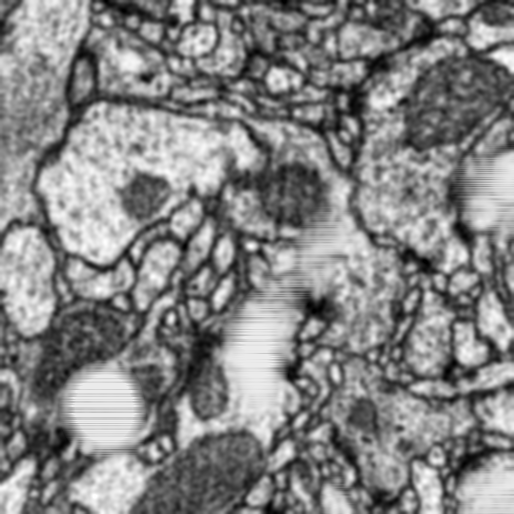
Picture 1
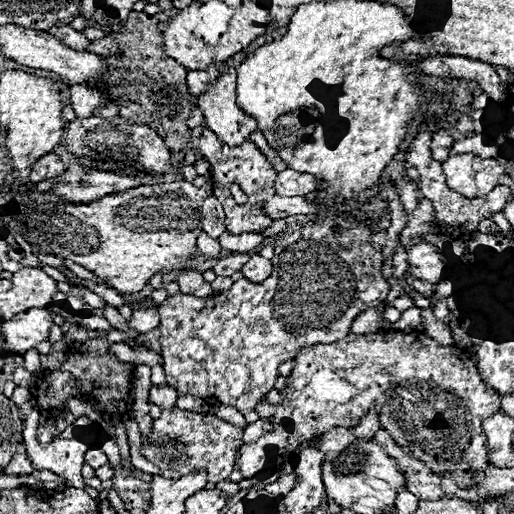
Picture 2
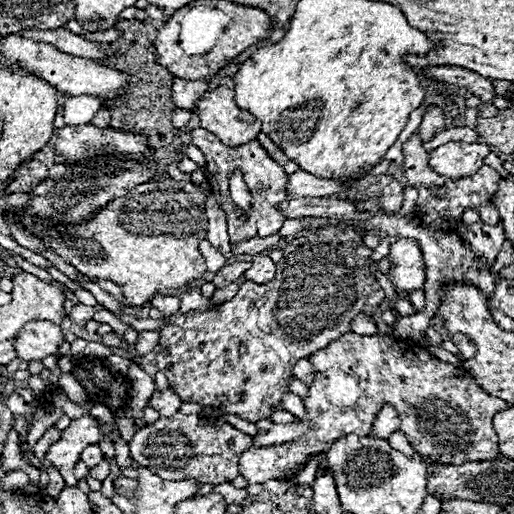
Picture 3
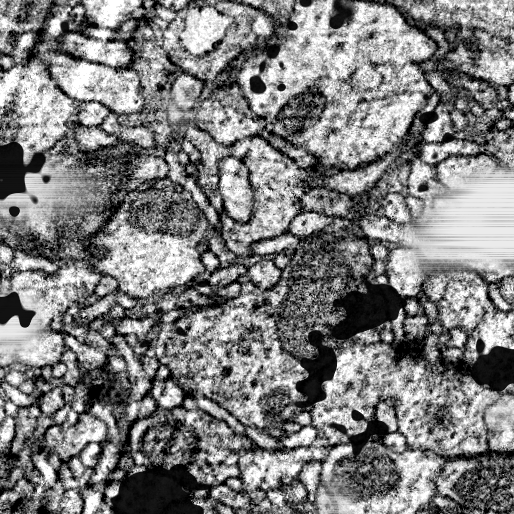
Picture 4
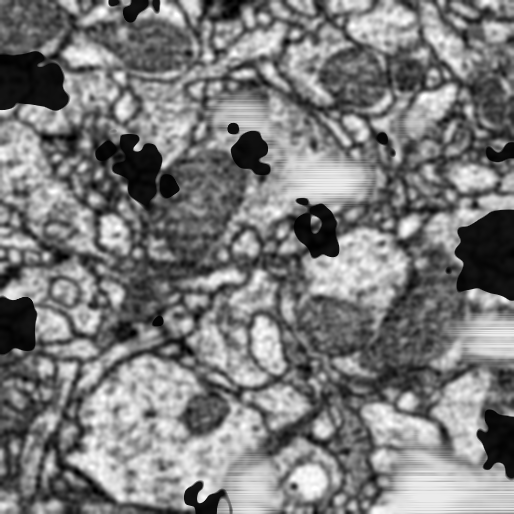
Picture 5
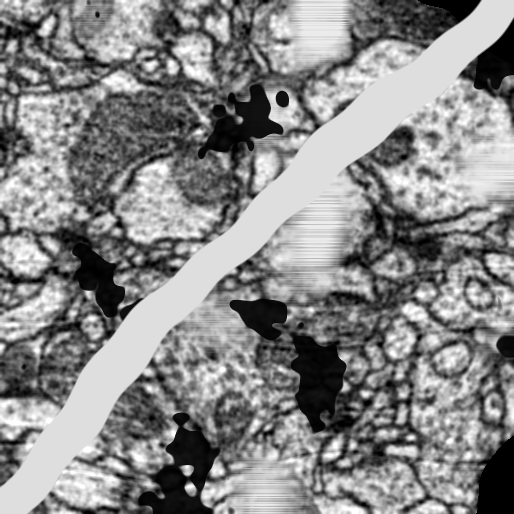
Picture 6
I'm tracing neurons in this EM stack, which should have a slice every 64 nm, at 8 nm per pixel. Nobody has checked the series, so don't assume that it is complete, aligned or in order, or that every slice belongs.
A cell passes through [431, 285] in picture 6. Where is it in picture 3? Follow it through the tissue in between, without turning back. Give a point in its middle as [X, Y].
[391, 196]

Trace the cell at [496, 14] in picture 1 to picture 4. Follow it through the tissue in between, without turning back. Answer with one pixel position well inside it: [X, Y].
[513, 424]

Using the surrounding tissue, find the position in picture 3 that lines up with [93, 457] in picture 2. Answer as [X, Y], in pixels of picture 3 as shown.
[88, 457]

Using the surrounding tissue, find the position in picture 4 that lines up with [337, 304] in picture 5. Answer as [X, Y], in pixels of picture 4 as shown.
[167, 230]

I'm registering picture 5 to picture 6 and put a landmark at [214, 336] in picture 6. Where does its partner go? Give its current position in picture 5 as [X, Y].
[279, 166]

